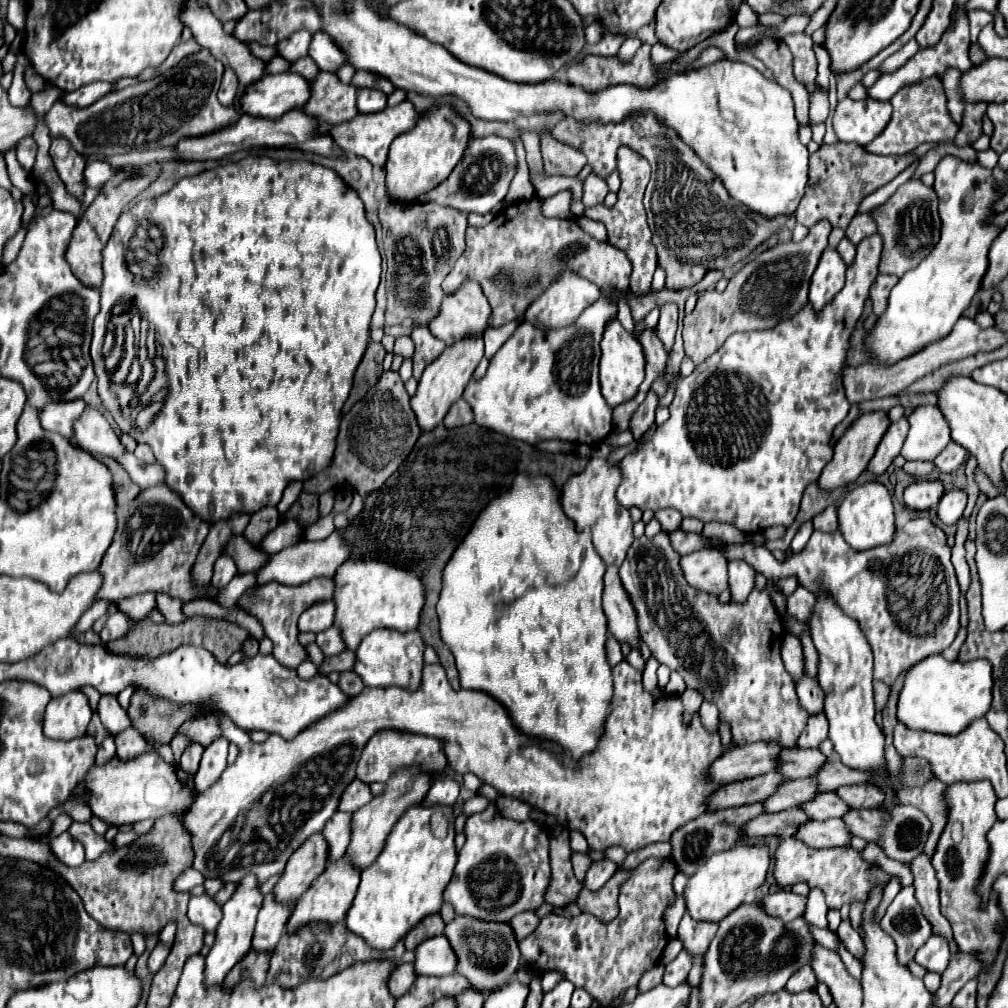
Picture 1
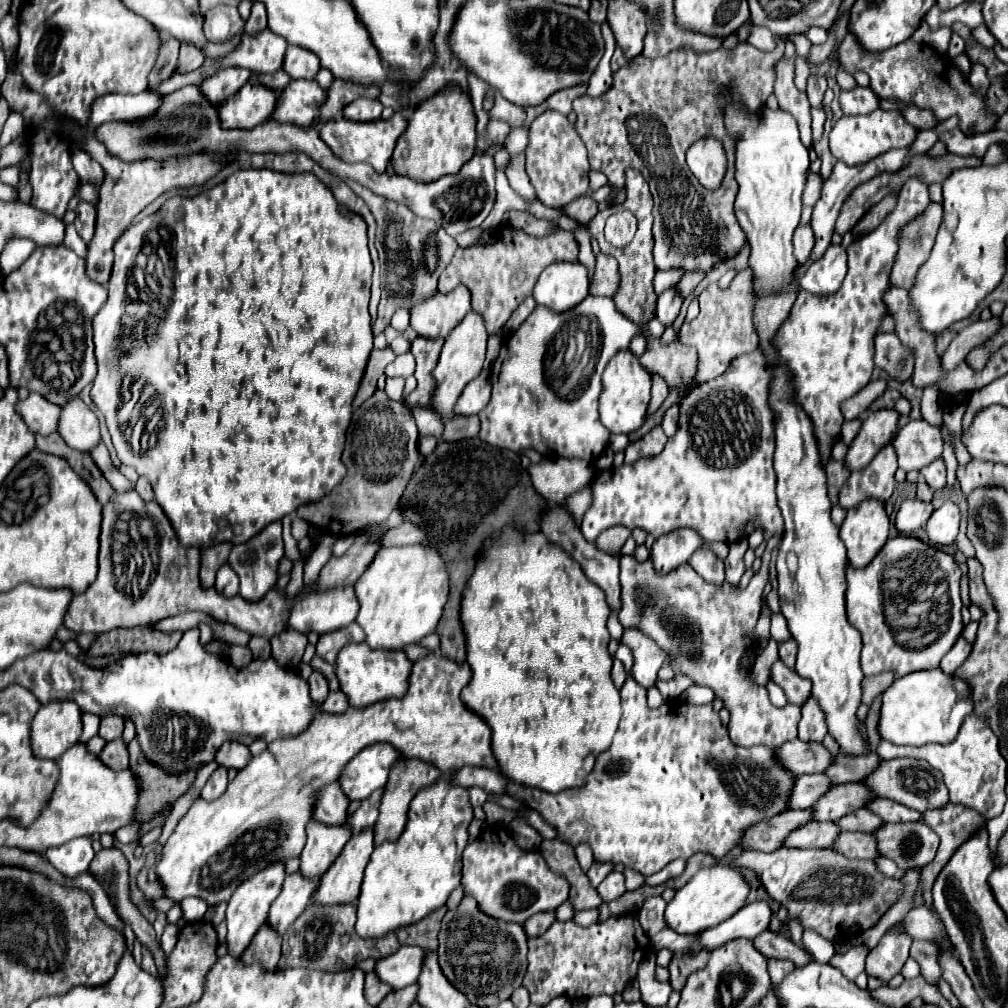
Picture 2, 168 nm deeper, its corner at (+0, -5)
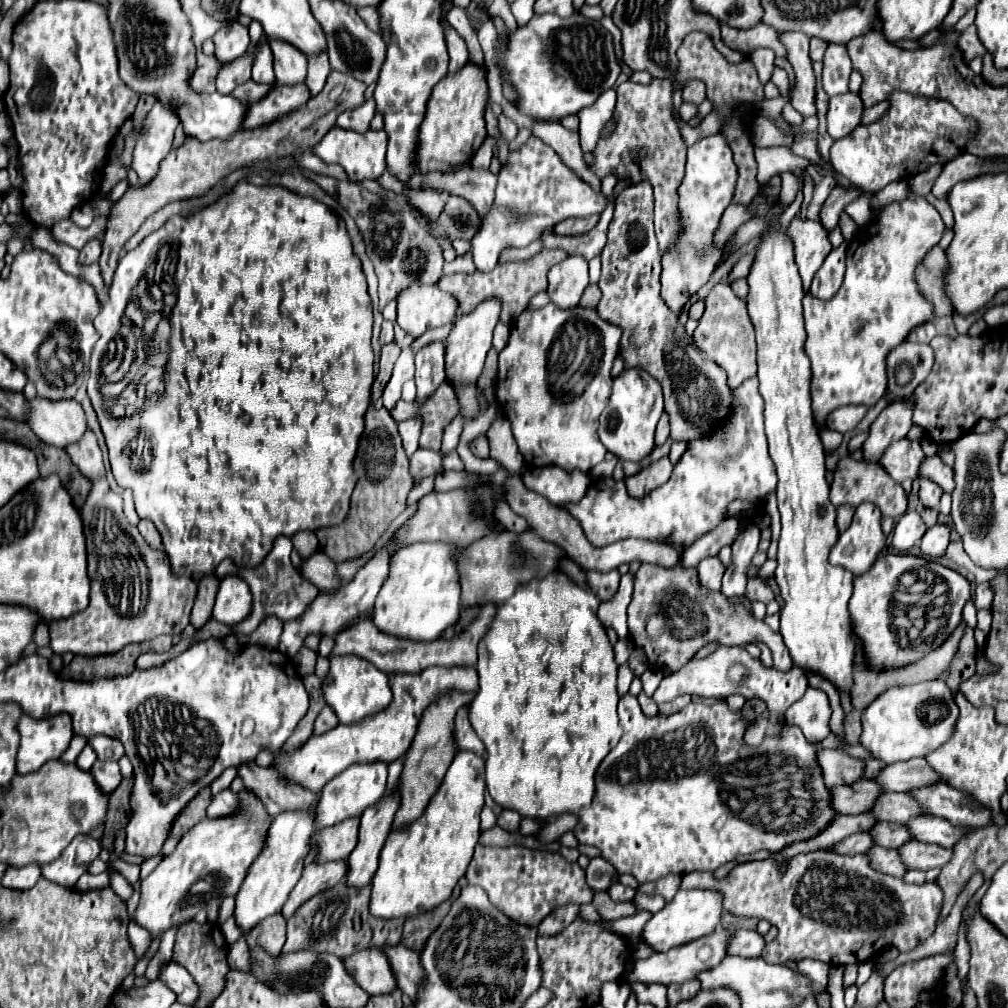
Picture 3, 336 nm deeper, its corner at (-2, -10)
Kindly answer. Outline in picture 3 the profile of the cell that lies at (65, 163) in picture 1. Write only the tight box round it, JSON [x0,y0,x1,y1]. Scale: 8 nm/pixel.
[80,238,100,264]

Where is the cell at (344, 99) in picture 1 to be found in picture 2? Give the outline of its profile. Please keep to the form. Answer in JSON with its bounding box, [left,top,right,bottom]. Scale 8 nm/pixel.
[270,79,326,127]

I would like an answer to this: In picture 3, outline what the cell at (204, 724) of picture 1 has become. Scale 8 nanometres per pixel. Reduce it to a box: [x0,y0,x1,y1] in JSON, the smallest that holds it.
[238,762,320,818]

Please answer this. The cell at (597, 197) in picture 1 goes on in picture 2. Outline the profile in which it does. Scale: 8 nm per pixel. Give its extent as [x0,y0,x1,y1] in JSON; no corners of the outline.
[564,199,598,223]

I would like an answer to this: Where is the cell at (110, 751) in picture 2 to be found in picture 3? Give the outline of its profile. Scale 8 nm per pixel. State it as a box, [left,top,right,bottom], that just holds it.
[90,760,122,792]

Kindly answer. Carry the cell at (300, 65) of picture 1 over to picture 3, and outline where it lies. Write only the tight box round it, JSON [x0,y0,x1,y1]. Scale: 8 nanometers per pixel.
[232,80,270,102]

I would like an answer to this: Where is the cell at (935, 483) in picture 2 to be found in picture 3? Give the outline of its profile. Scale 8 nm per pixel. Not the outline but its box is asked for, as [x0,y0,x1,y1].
[920,478,942,508]

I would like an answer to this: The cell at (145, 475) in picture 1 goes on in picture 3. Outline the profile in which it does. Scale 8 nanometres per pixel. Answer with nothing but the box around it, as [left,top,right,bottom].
[66,432,106,480]

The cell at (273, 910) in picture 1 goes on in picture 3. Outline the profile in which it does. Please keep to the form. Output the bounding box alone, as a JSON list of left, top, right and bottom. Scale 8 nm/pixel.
[282,860,346,920]

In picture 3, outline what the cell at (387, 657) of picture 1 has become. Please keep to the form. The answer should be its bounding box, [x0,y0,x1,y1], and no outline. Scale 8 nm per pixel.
[322,656,392,724]

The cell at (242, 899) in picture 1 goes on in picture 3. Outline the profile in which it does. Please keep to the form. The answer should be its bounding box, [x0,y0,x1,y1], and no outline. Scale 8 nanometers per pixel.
[234,812,314,934]

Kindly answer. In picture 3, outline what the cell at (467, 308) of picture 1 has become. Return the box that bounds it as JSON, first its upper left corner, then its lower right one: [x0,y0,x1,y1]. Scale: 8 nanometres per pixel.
[396,284,458,338]

